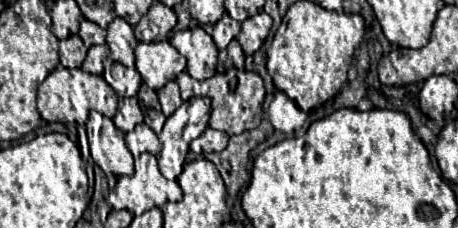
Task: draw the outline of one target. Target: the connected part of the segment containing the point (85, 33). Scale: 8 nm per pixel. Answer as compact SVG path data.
M81 20L79 36L81 36L81 40L83 40L87 46L105 44L105 30L99 28L95 22L89 22L89 20Z

